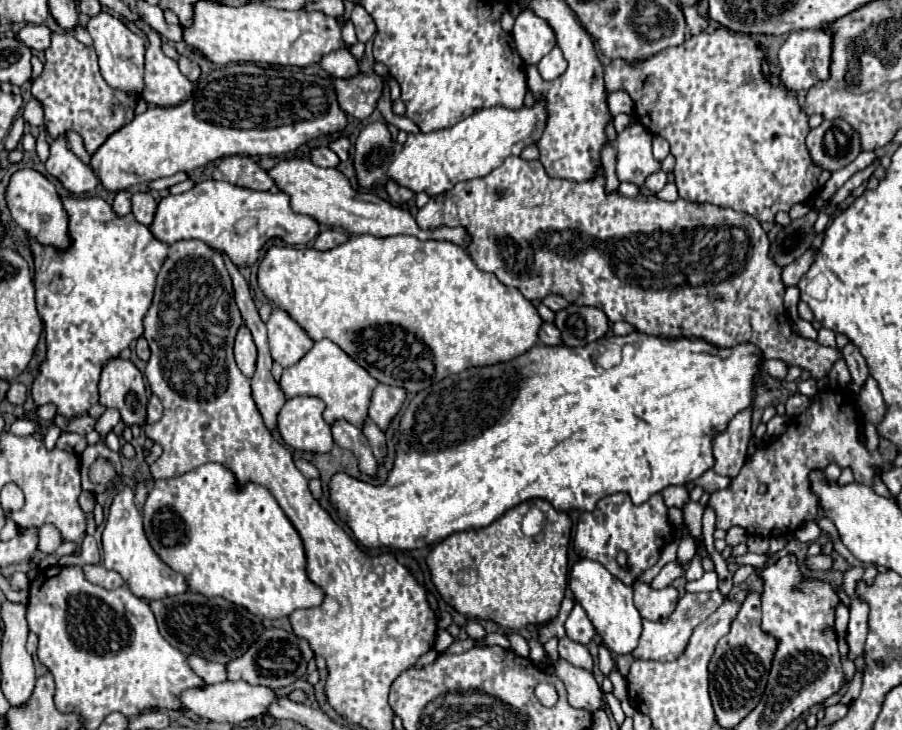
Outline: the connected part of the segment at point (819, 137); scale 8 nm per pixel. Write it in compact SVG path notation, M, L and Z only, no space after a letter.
M826 120L806 136L806 148L822 170L834 172L860 154L860 138L844 120Z

